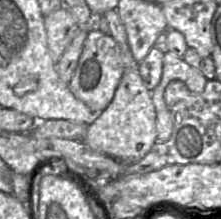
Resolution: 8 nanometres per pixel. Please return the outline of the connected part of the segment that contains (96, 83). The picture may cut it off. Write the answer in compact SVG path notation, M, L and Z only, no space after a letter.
M92 29L84 42L78 65L68 86L74 96L93 112L101 113L112 102L123 75L123 62L118 43L109 34Z

